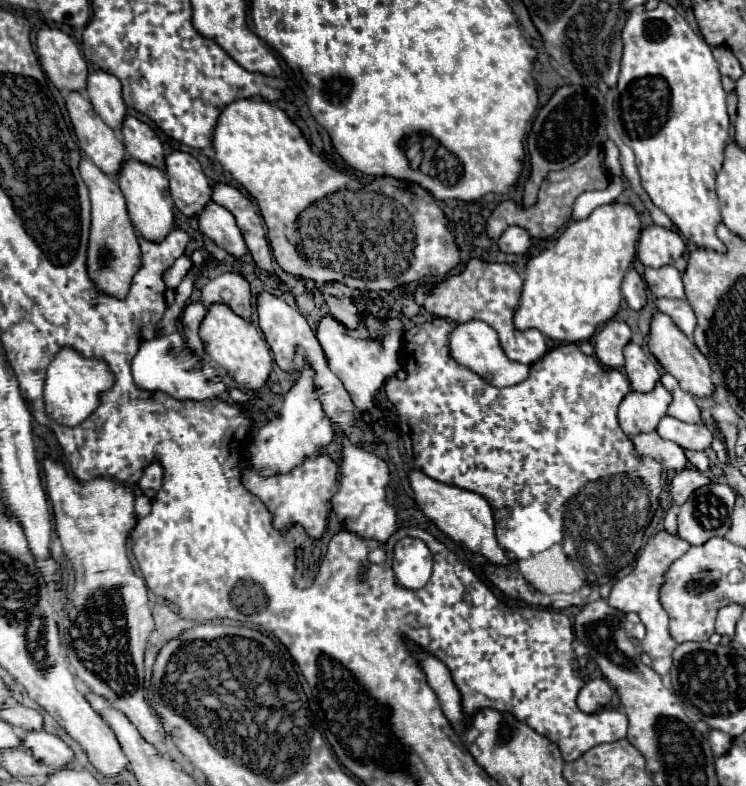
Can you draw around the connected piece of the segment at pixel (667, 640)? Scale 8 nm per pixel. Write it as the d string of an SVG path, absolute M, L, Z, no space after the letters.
M659 532L655 534L647 546L637 554L637 564L635 570L631 574L627 574L625 578L617 580L615 586L611 588L611 596L609 596L609 604L621 612L637 612L641 622L647 628L647 636L641 642L643 652L647 652L653 660L653 670L661 676L665 676L673 664L673 648L677 646L677 642L673 640L673 636L669 636L669 616L665 612L665 608L661 608L659 602L659 592L661 592L661 584L665 582L665 568L669 568L669 564L673 564L675 560L679 560L685 552L689 552L691 544L681 540L675 534L669 532Z

